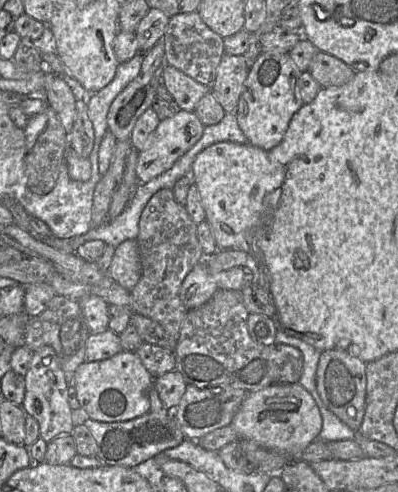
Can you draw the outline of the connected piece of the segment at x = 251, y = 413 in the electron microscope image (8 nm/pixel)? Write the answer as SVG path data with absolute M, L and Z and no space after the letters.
M297 382L273 384L248 392L230 425L239 439L253 440L261 446L288 453L294 460L300 460L303 450L318 439L322 418L311 394Z

